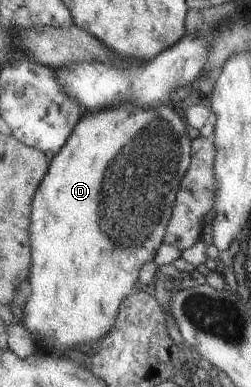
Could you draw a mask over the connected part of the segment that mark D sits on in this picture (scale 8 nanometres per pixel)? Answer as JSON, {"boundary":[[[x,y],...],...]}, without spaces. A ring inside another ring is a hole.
{"boundary":[[[166,103],[159,104],[157,107],[143,107],[141,104],[115,104],[114,106],[109,106],[105,109],[100,109],[98,112],[83,112],[80,114],[80,118],[77,120],[77,123],[73,126],[71,130],[70,136],[67,137],[67,141],[59,148],[57,153],[49,156],[48,166],[43,176],[43,179],[39,182],[35,193],[33,194],[31,205],[30,205],[30,222],[28,227],[28,238],[30,243],[30,269],[28,273],[28,285],[29,288],[27,290],[27,297],[25,297],[25,301],[23,305],[21,305],[21,310],[23,311],[24,317],[21,320],[21,324],[24,325],[25,329],[31,334],[31,337],[34,339],[37,347],[39,347],[39,351],[42,353],[49,353],[51,355],[61,357],[61,353],[63,349],[66,348],[76,348],[79,343],[90,343],[92,341],[98,340],[102,338],[105,333],[107,333],[111,326],[113,325],[113,320],[115,319],[119,304],[121,300],[128,294],[131,293],[133,289],[137,287],[137,279],[138,279],[138,271],[141,265],[143,265],[146,261],[152,261],[155,250],[161,245],[163,234],[169,221],[170,215],[172,214],[172,207],[176,198],[176,193],[179,191],[180,181],[184,176],[184,173],[187,171],[188,165],[190,164],[190,139],[187,136],[187,132],[185,131],[186,123],[181,121],[179,115],[168,107]]]}

